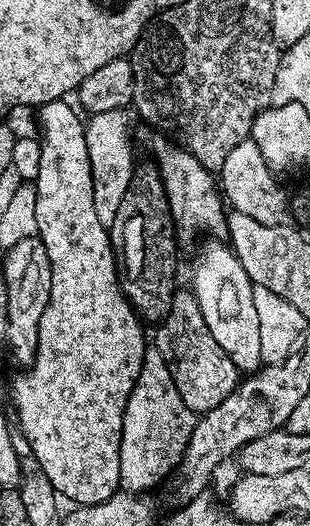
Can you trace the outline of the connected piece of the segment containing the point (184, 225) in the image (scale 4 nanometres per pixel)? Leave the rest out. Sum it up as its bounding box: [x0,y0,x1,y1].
[146,134,227,238]

